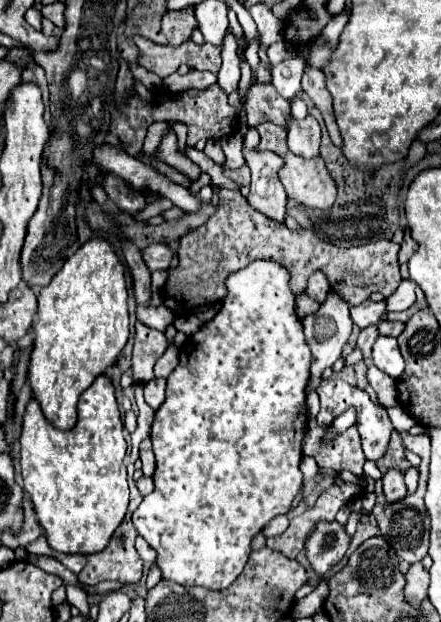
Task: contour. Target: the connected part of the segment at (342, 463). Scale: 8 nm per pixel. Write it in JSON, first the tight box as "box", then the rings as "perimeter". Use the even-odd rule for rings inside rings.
{"box":[303,418,365,474],"perimeter":[[[309,418],[307,426],[307,440],[303,440],[303,454],[315,456],[320,469],[334,471],[350,470],[353,474],[363,474],[365,456],[361,452],[359,432],[355,426],[339,434],[331,444],[321,444],[325,428],[315,424],[315,418]]]}

